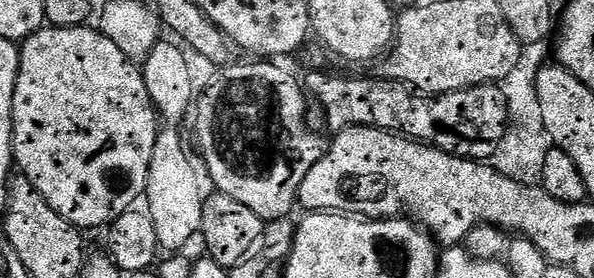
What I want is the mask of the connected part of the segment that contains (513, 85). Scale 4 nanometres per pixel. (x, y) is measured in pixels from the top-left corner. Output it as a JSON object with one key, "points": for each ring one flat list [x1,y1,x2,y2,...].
{"points":[[540,41,522,46,519,63,501,82,505,102,508,103,509,128,500,140,495,154,489,158,493,169,524,185,538,186,542,179,544,160,549,154,551,142,545,131,543,111,540,110,538,95,538,71,544,68,551,55,549,41]]}

